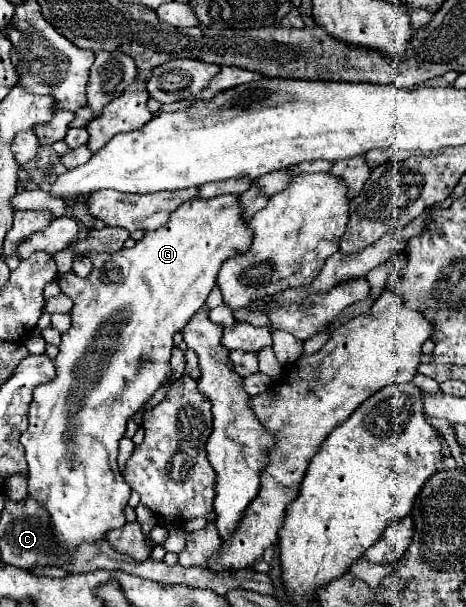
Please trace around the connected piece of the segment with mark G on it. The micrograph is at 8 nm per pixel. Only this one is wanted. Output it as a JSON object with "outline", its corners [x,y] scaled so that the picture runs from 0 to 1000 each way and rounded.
{"outline":[[[474,321],[474,325],[457,325],[457,328],[410,328],[397,331],[388,341],[380,341],[371,348],[371,354],[363,357],[363,364],[354,371],[345,371],[337,381],[315,381],[285,410],[260,410],[255,417],[195,417],[191,427],[200,433],[200,443],[191,450],[191,456],[174,460],[161,450],[135,450],[122,456],[122,466],[131,473],[131,483],[144,486],[148,493],[157,493],[157,535],[144,549],[131,552],[131,568],[127,568],[127,585],[118,588],[118,608],[122,618],[114,628],[84,634],[71,644],[71,664],[62,671],[62,703],[58,710],[45,717],[45,730],[58,743],[58,763],[62,763],[62,819],[79,822],[92,835],[101,835],[105,848],[109,848],[109,862],[114,862],[114,881],[122,885],[122,914],[152,914],[157,908],[165,908],[165,901],[178,891],[212,891],[225,885],[225,878],[242,868],[264,868],[268,865],[268,848],[264,848],[264,835],[277,825],[281,815],[281,802],[268,796],[268,789],[255,779],[251,769],[251,740],[255,740],[255,723],[268,713],[268,697],[281,690],[281,684],[311,664],[320,661],[320,654],[341,641],[341,634],[350,631],[350,624],[358,621],[358,614],[367,611],[363,605],[363,585],[371,575],[371,549],[386,547],[401,529],[440,502],[453,476],[461,473],[461,460],[466,450],[474,443],[474,437],[483,433],[483,427],[496,427],[504,420],[517,420],[526,414],[534,414],[534,400],[543,400],[543,381],[534,381],[534,371],[521,361],[521,341],[513,334],[509,321]]]}

